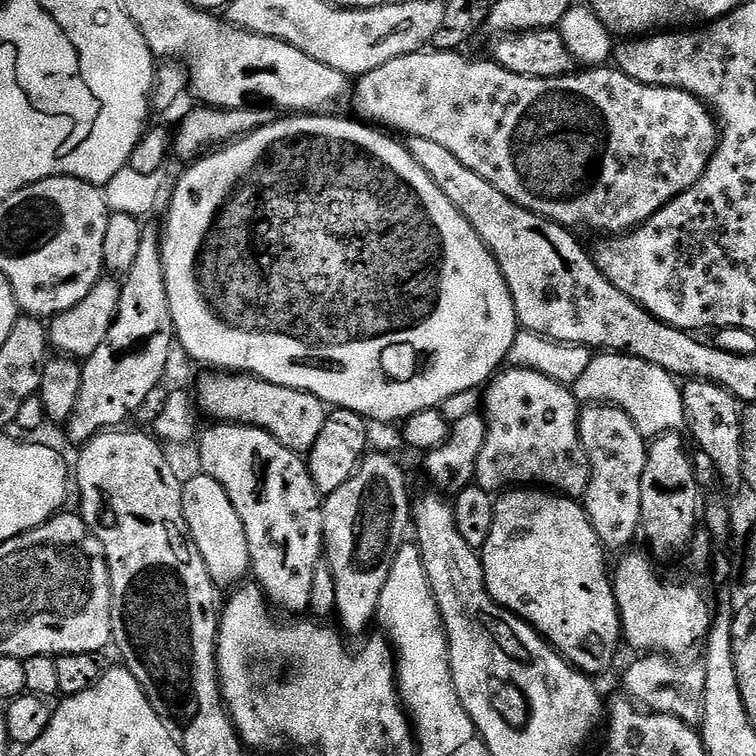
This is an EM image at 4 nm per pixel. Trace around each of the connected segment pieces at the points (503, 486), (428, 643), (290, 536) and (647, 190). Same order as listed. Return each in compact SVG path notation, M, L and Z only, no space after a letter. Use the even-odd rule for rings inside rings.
M505 367L492 377L482 392L482 415L488 421L486 442L478 454L475 483L493 494L517 486L543 486L557 494L583 498L590 482L590 462L580 441L581 405L576 405L571 387L554 382L529 368Z
M404 543L394 558L394 566L390 566L390 578L386 578L386 586L382 586L378 620L384 623L383 631L394 645L398 657L398 687L403 703L414 717L423 747L425 744L432 748L437 744L445 748L445 753L451 754L468 741L470 721L454 694L452 672L448 668L448 636L444 633L444 623L426 578L420 549L415 543ZM424 696L436 696L436 712L424 701Z
M216 422L208 428L199 437L200 440L200 468L199 471L205 476L214 478L214 482L218 482L222 486L222 490L226 490L226 494L230 498L230 502L234 502L234 510L238 510L238 518L242 518L242 526L246 530L246 542L250 550L250 562L252 563L250 572L254 577L255 583L263 590L264 595L277 609L281 608L284 614L304 614L309 611L308 603L310 602L310 585L314 582L314 570L322 563L324 556L324 506L320 491L314 486L314 482L308 473L308 465L305 457L298 452L286 450L286 446L282 446L282 442L278 442L278 438L274 438L266 430L255 428L249 424L230 424L227 422Z
M421 50L406 54L402 58L394 58L386 62L386 66L378 66L378 70L370 70L355 81L354 91L350 96L350 101L352 100L353 106L356 107L355 115L361 121L383 126L385 129L393 128L393 130L388 129L393 133L404 132L405 137L417 136L426 138L426 142L438 142L438 146L446 146L446 150L450 150L450 154L454 154L454 158L458 158L462 166L486 178L486 182L490 182L490 186L506 194L506 198L569 230L589 228L592 232L600 232L596 234L623 234L639 228L654 214L658 214L662 206L666 206L678 194L690 190L690 186L694 186L694 182L702 178L710 158L716 152L716 144L720 141L715 115L704 101L694 94L677 88L659 88L653 84L643 84L630 78L615 66L592 66L587 70L580 70L584 71L580 73L577 71L575 74L566 76L538 78L514 74L488 58L467 60L466 57L460 55L464 54L459 51Z

